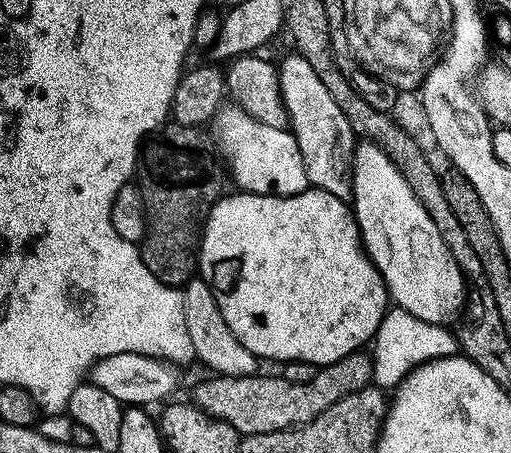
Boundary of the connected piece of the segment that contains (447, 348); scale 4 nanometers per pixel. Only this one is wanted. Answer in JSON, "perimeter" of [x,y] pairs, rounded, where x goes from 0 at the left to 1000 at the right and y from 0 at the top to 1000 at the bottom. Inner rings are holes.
{"perimeter":[[[763,678],[753,687],[751,704],[742,713],[738,737],[726,755],[726,786],[730,790],[728,848],[748,863],[775,861],[785,839],[812,810],[861,788],[885,788],[896,777],[892,742],[869,717],[828,713],[804,695],[804,687],[789,687]]]}

